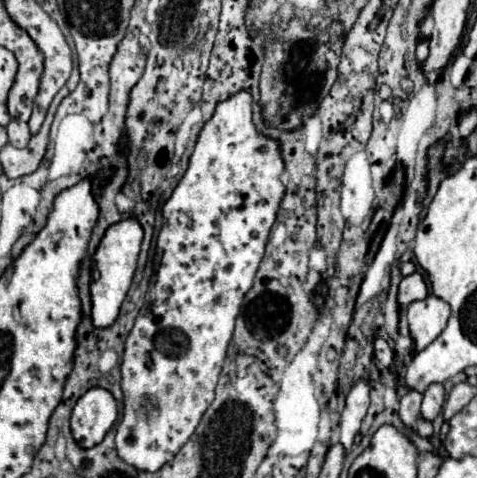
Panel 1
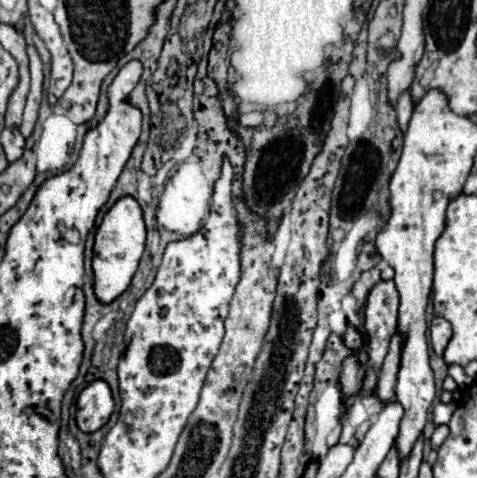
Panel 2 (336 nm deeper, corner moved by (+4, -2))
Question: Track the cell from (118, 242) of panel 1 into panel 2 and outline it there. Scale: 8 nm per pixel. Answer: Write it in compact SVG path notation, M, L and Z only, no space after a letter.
M121 197L103 217L103 223L97 227L95 233L95 247L93 247L93 273L95 273L95 297L101 303L115 301L131 283L139 259L145 249L145 223L139 203L133 197Z

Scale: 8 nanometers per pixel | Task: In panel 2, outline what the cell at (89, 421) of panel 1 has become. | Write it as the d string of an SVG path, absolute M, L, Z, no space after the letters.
M93 381L89 383L77 399L77 425L83 433L93 433L97 429L101 429L111 413L115 409L113 397L111 397L111 389L105 381Z

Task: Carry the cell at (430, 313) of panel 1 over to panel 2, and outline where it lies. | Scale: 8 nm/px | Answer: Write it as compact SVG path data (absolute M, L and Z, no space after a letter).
M435 317L435 319L431 321L429 335L431 335L433 351L441 357L441 355L443 355L443 349L447 347L447 343L449 343L449 339L451 339L451 325L449 325L443 317Z

